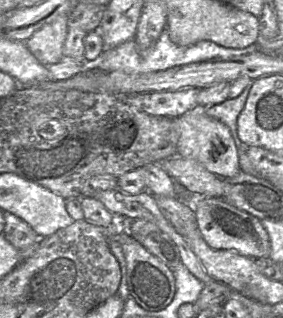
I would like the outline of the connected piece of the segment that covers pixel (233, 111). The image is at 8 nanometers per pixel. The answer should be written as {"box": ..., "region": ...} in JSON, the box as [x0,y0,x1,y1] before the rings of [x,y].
{"box":[204,84,251,150],"region":[[[248,84],[243,92],[236,98],[229,98],[222,103],[206,107],[204,111],[208,116],[219,120],[229,128],[238,150],[246,149],[237,133],[237,120],[245,106],[250,88],[251,84]]]}

